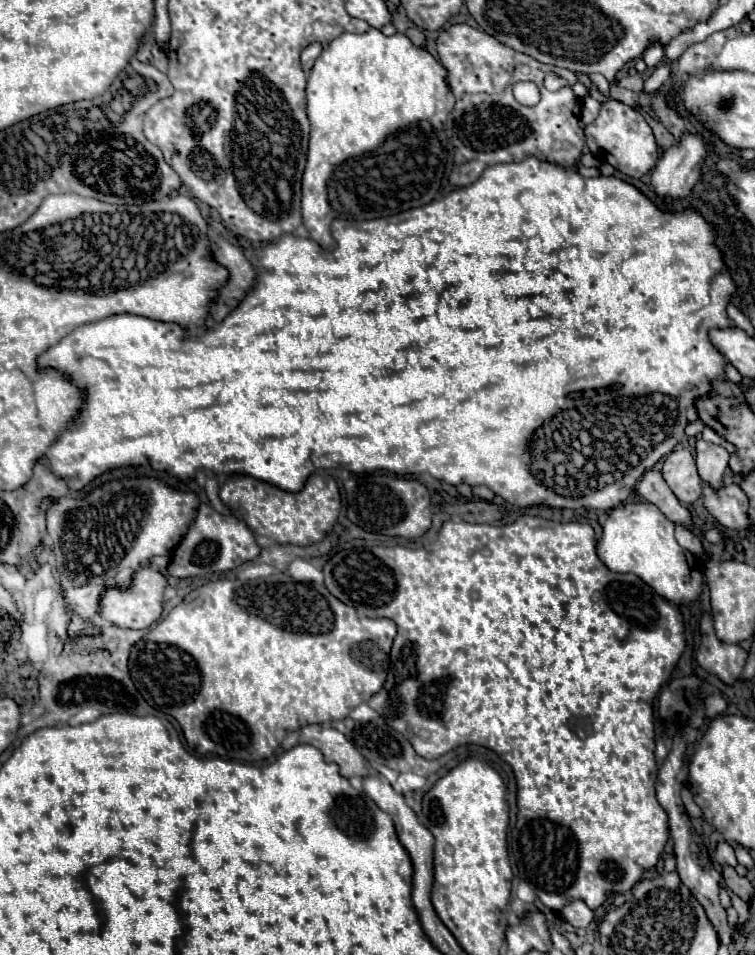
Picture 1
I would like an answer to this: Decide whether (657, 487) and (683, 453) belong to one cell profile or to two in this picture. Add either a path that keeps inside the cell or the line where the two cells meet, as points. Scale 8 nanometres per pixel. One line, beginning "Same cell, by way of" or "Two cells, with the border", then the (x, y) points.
Two cells, with the border (659, 466), (660, 471), (663, 473), (663, 478), (673, 491), (673, 494), (675, 494), (682, 505), (689, 507)

